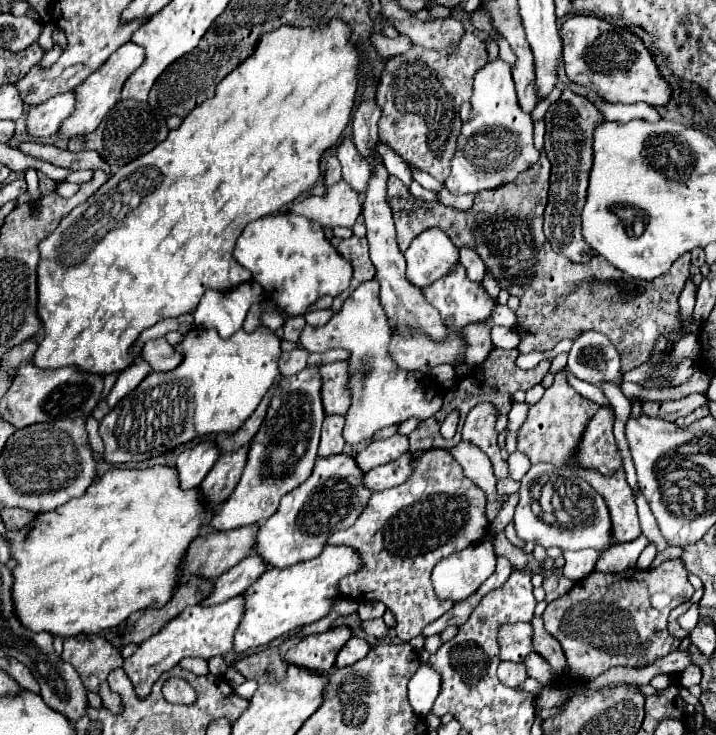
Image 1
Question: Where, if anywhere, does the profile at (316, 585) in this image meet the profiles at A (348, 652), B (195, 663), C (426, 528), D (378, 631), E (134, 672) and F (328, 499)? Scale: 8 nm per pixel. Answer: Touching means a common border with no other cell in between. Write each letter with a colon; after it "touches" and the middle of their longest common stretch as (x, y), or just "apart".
A: apart
B: apart
C: touches (351, 573)
D: apart
E: touches (241, 620)
F: touches (299, 562)

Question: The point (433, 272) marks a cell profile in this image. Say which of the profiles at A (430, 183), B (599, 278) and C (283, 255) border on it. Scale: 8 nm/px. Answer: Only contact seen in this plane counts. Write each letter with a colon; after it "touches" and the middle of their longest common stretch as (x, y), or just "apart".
A: apart
B: touches (430, 228)
C: apart

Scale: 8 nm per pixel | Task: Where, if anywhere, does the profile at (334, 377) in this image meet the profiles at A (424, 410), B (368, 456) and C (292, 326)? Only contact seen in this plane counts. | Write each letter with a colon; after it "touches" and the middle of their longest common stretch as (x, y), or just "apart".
A: touches (349, 387)
B: apart
C: apart

